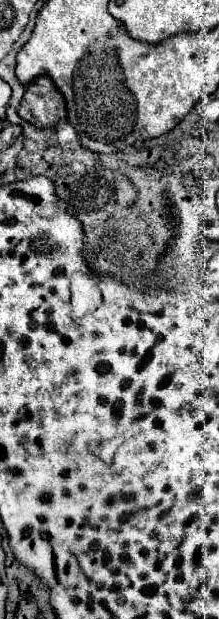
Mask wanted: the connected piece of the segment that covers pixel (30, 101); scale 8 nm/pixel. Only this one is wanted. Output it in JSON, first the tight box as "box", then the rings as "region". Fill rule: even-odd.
{"box":[17,77,67,127],"region":[[[37,77],[25,87],[25,97],[17,109],[19,117],[35,127],[55,127],[67,119],[65,99],[49,77]]]}

